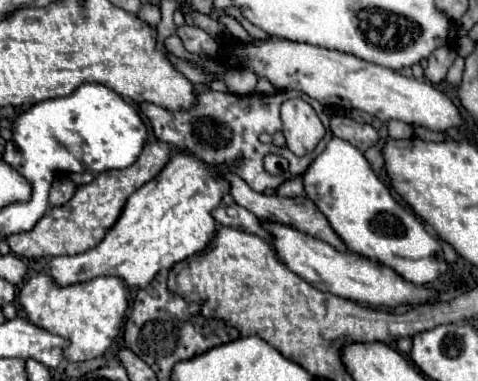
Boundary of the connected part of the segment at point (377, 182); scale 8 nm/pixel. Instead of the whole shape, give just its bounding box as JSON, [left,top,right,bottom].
[302,138,448,286]

